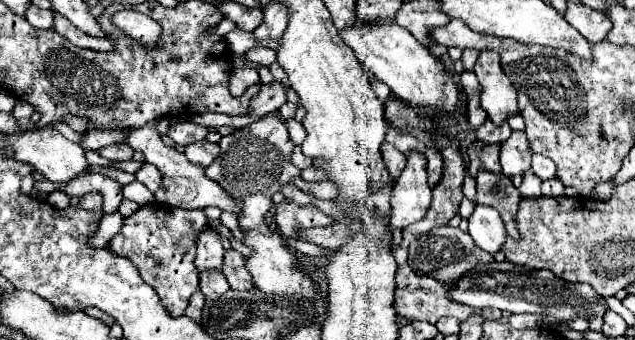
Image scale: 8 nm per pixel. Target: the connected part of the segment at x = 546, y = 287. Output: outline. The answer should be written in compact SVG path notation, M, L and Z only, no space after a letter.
M491 261L487 265L479 265L477 271L469 271L463 277L459 277L455 283L449 285L447 297L451 301L469 305L469 307L493 307L499 311L509 313L547 313L557 319L573 319L573 317L585 317L591 319L593 315L603 317L607 311L607 303L603 297L599 297L589 285L583 283L565 283L557 279L553 273L545 269L527 269L513 265L511 261Z

